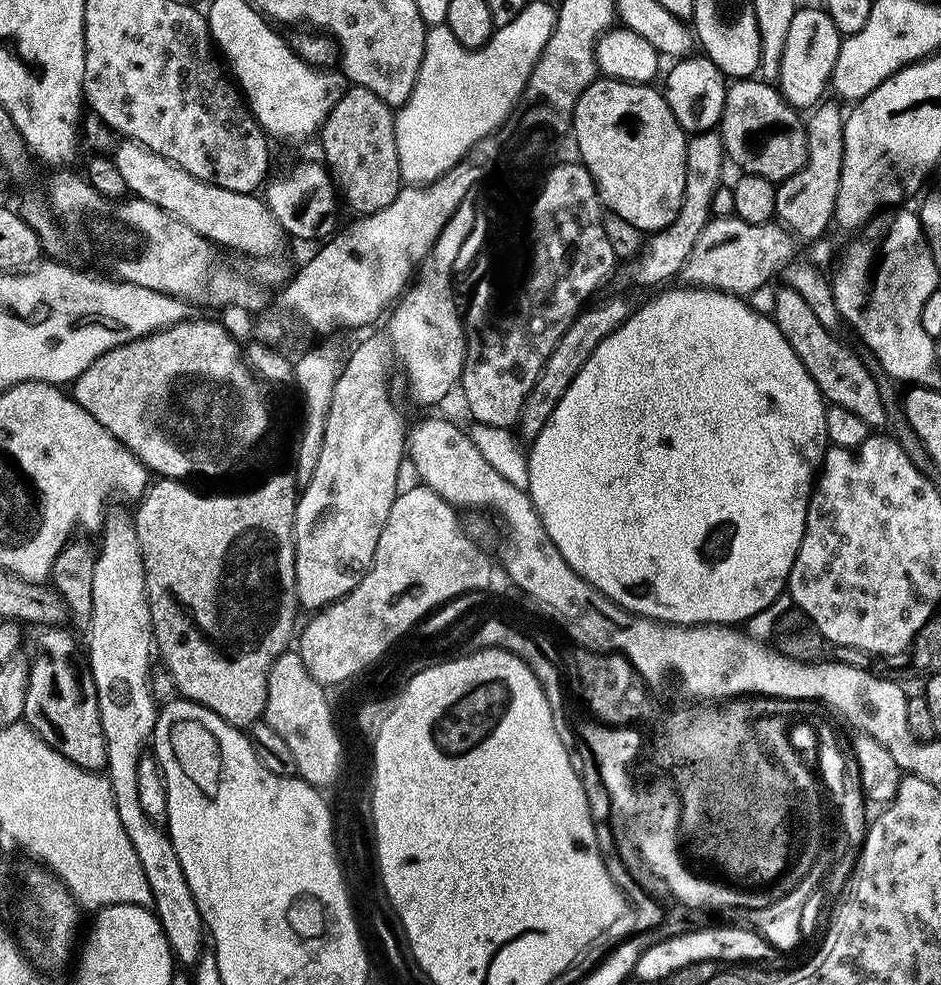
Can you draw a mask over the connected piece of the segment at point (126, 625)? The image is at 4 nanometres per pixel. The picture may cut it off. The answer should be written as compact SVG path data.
M116 508L107 513L104 523L99 529L100 548L96 552L94 566L94 606L92 607L92 622L87 625L88 652L86 648L86 667L92 673L92 681L98 694L98 710L102 718L102 734L106 738L106 777L114 794L114 805L117 806L119 821L138 854L142 871L149 882L150 893L153 895L152 908L160 920L165 932L166 942L172 951L175 963L195 965L202 953L200 943L205 943L206 929L204 919L200 917L198 906L194 902L194 894L190 894L190 886L186 882L186 874L182 874L182 862L178 862L178 854L172 845L172 839L167 831L157 821L142 810L138 799L138 762L145 751L146 743L151 741L152 732L156 728L158 703L152 697L152 660L154 664L154 641L152 639L152 619L146 594L146 578L144 563L138 546L138 534L133 517L122 509Z

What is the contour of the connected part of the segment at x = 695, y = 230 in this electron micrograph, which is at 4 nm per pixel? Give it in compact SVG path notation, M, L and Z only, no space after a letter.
M719 131L689 135L688 150L690 153L690 194L685 195L684 204L674 223L666 226L660 232L651 233L643 241L642 255L635 261L637 264L632 268L633 278L641 280L644 284L664 286L679 277L680 271L684 269L684 263L690 258L690 250L694 250L694 242L698 242L698 234L702 234L702 230L708 225L711 198L716 188L722 184L720 175L724 172L726 157Z

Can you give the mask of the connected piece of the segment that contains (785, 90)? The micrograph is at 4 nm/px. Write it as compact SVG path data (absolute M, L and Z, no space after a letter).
M797 7L794 22L786 34L786 50L782 50L778 87L780 95L797 110L811 110L825 99L824 91L830 88L834 62L838 62L838 50L842 37L834 26L830 14L823 7Z

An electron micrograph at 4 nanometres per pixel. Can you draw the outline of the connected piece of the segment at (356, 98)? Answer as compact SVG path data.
M348 86L336 97L336 105L318 133L318 140L332 144L330 175L341 201L345 200L360 216L382 210L398 198L402 187L400 175L400 146L398 143L398 116L393 105L382 102L369 88Z

